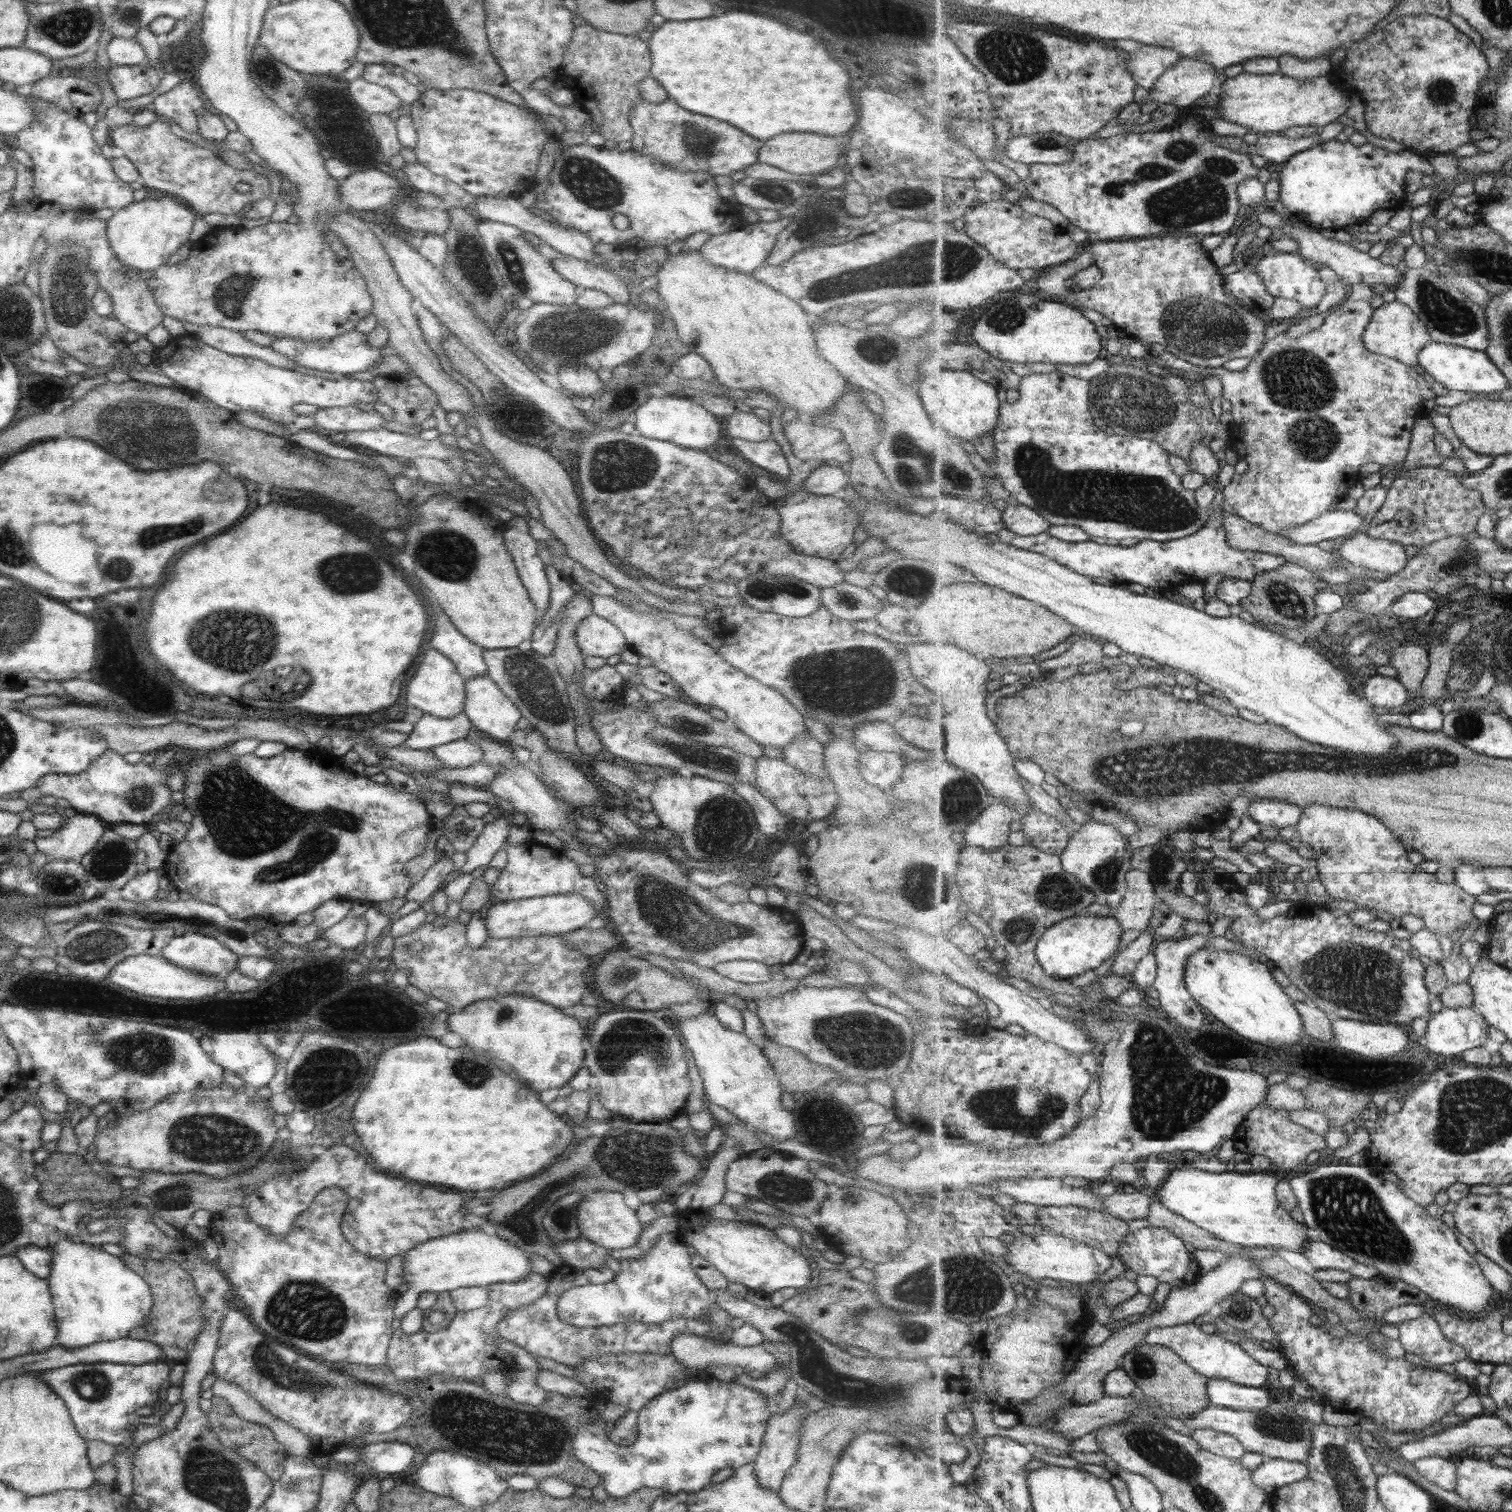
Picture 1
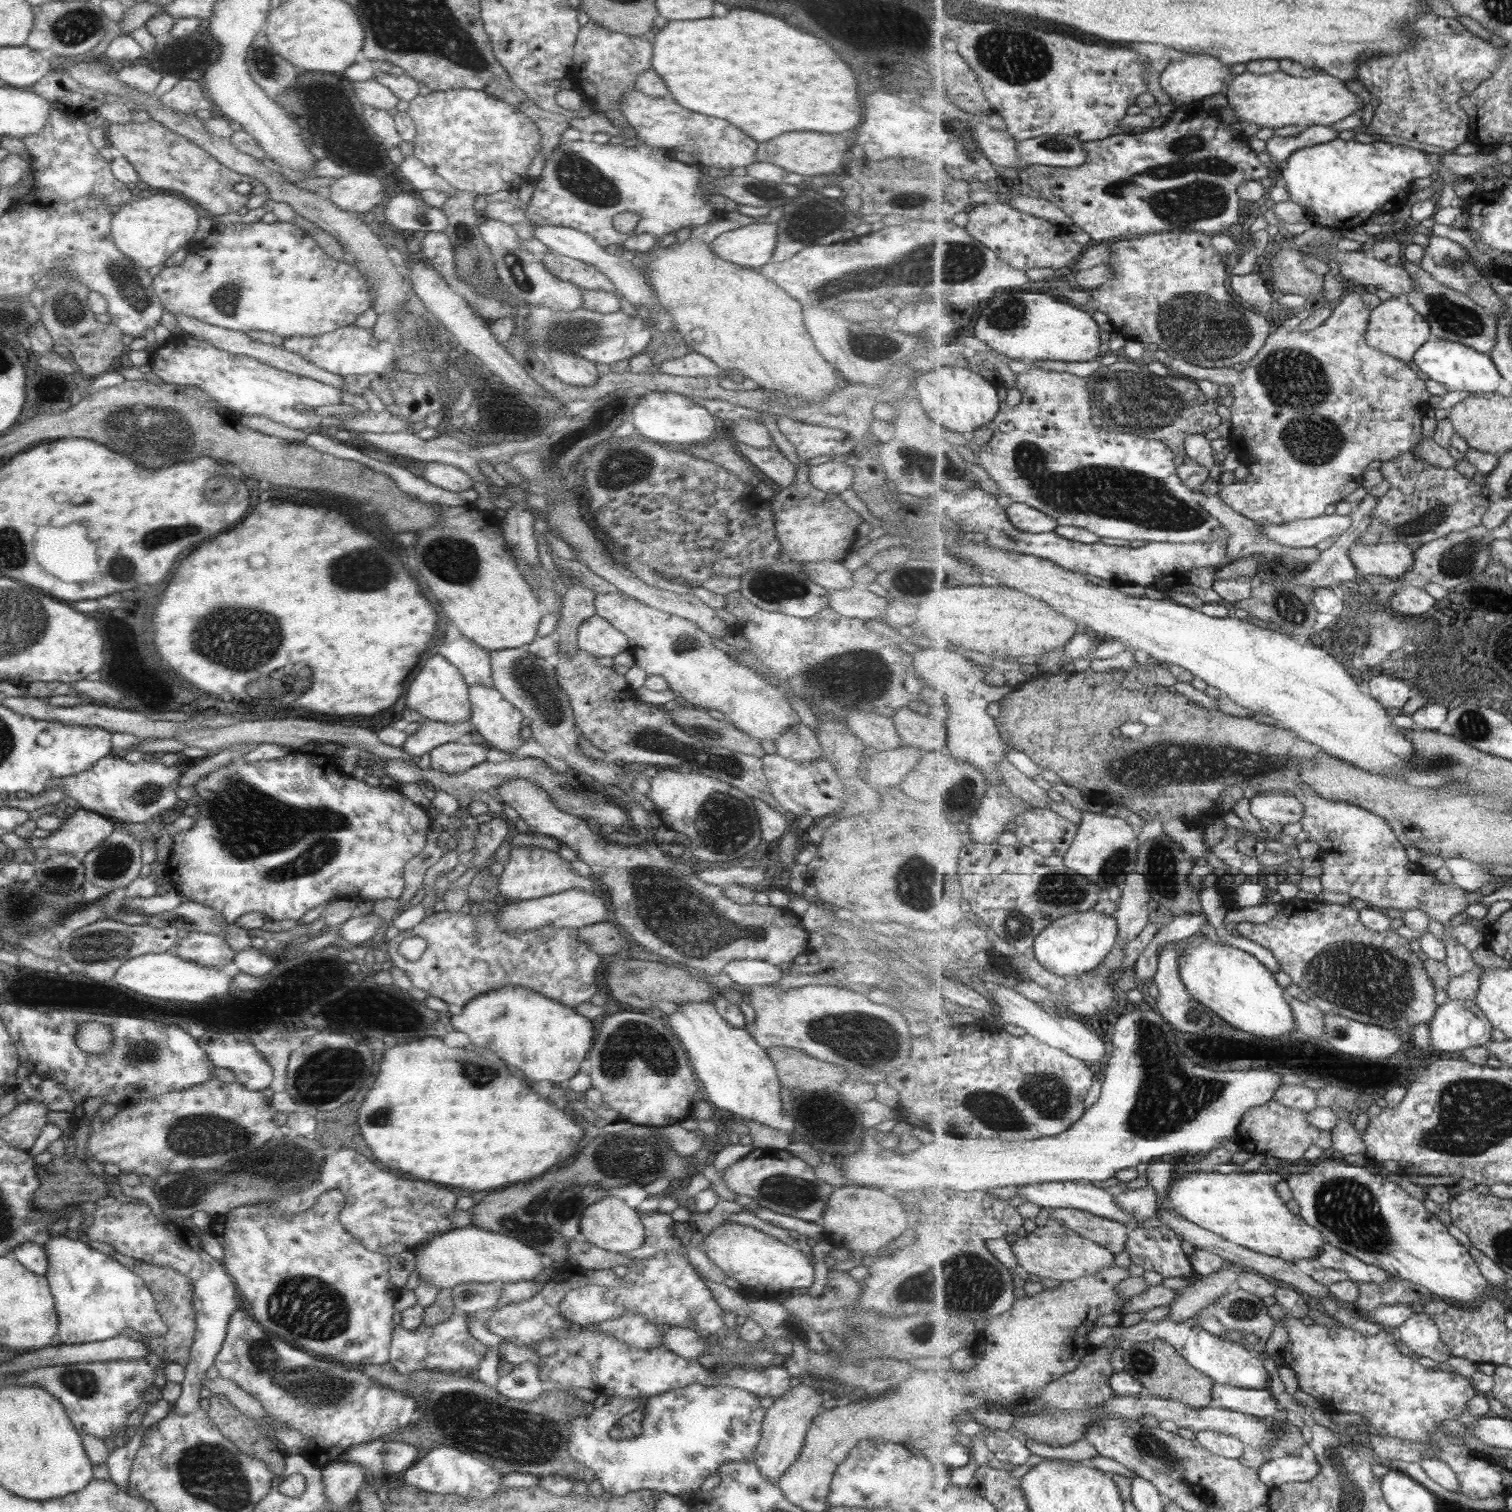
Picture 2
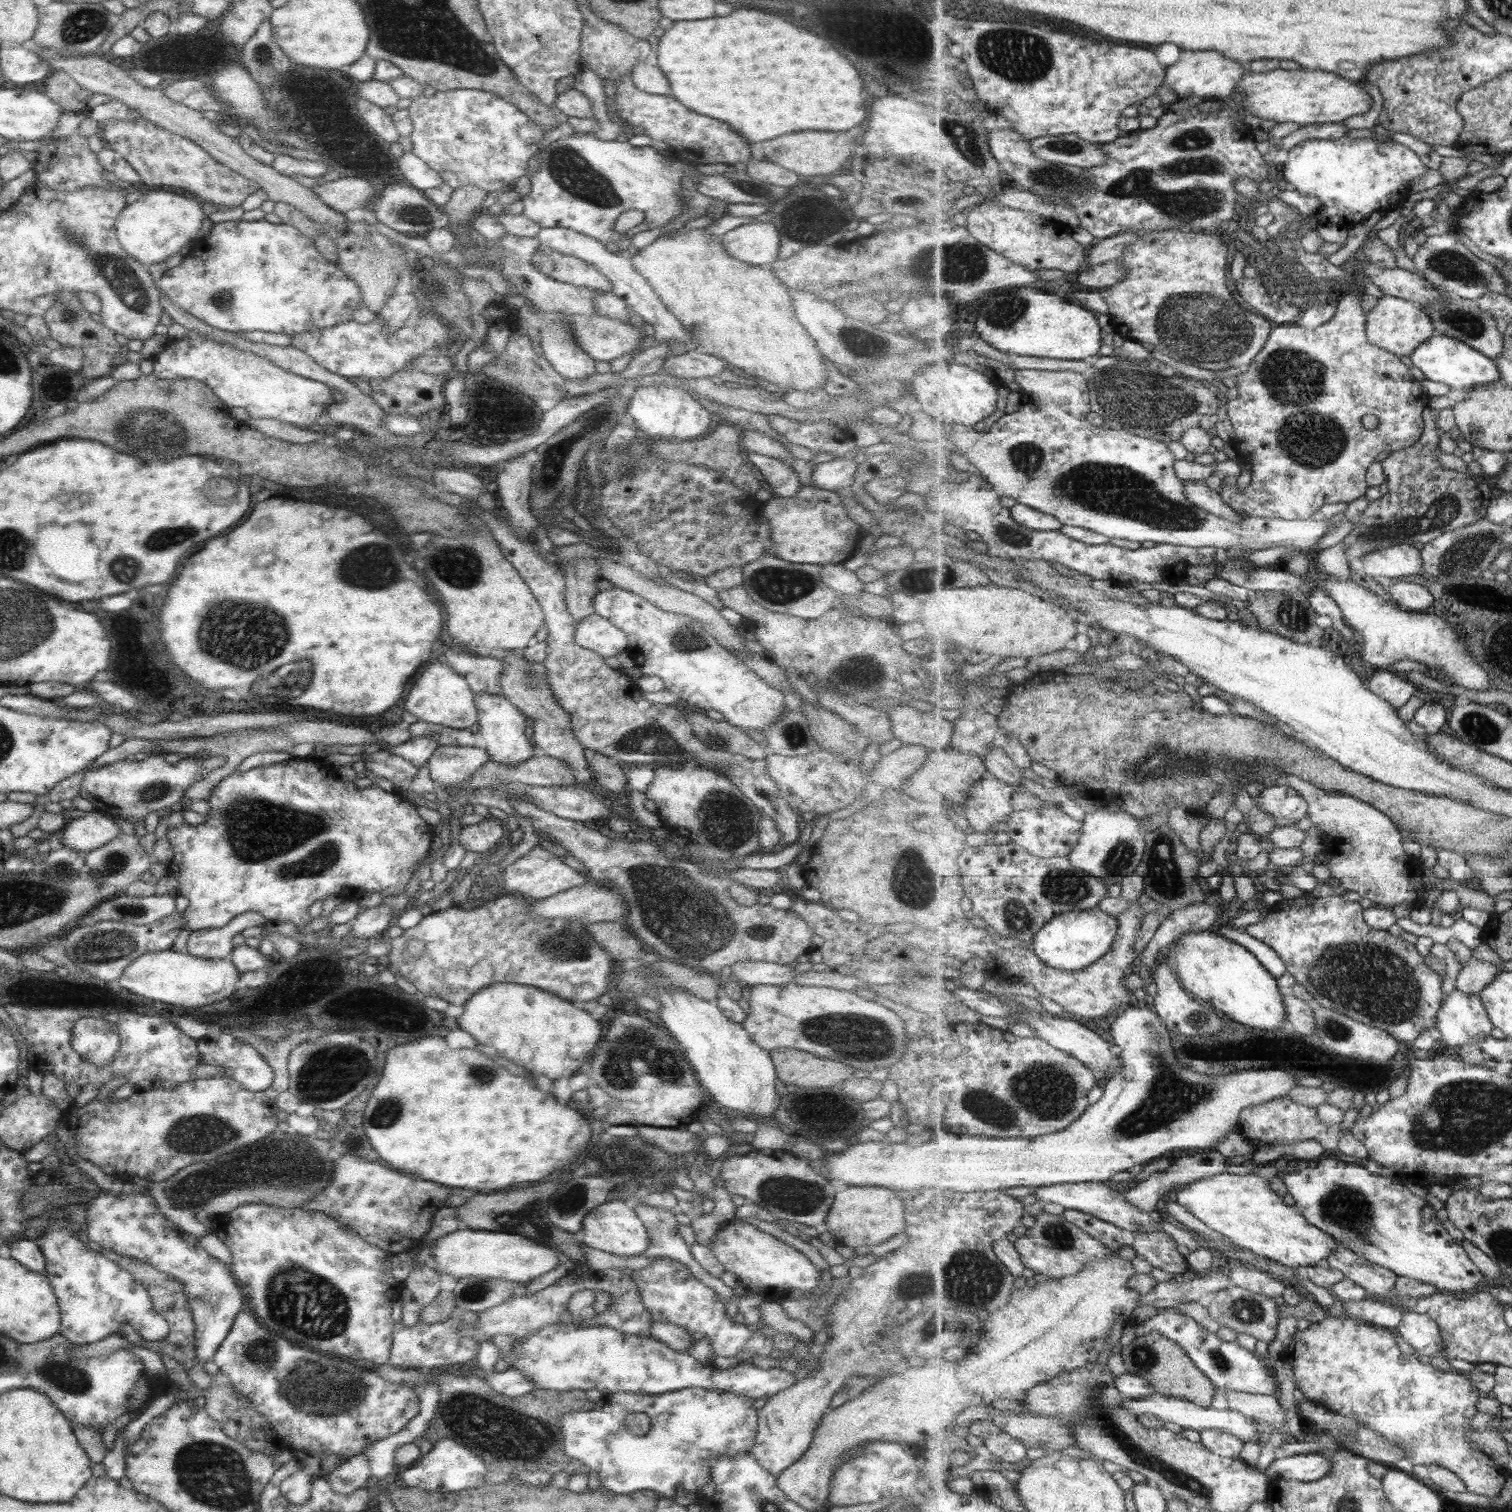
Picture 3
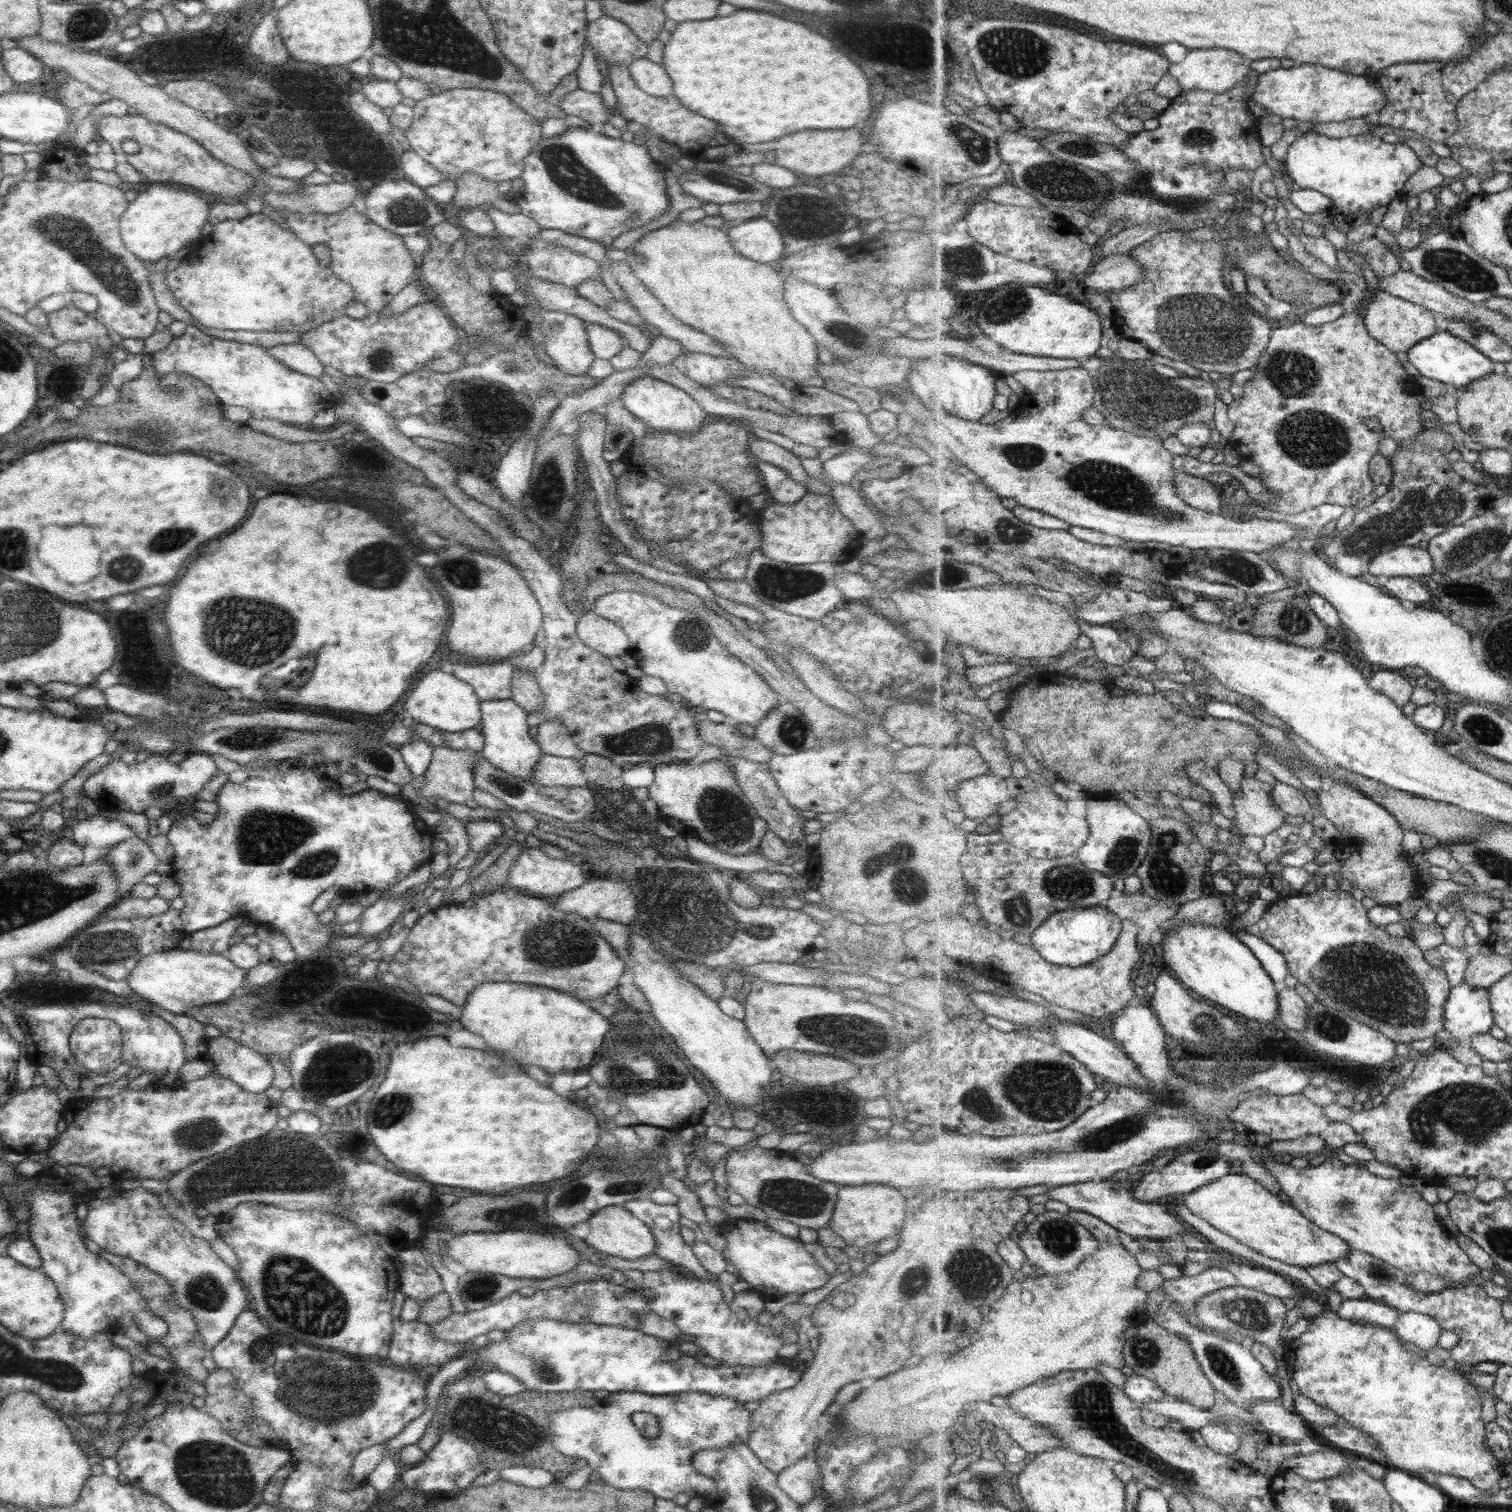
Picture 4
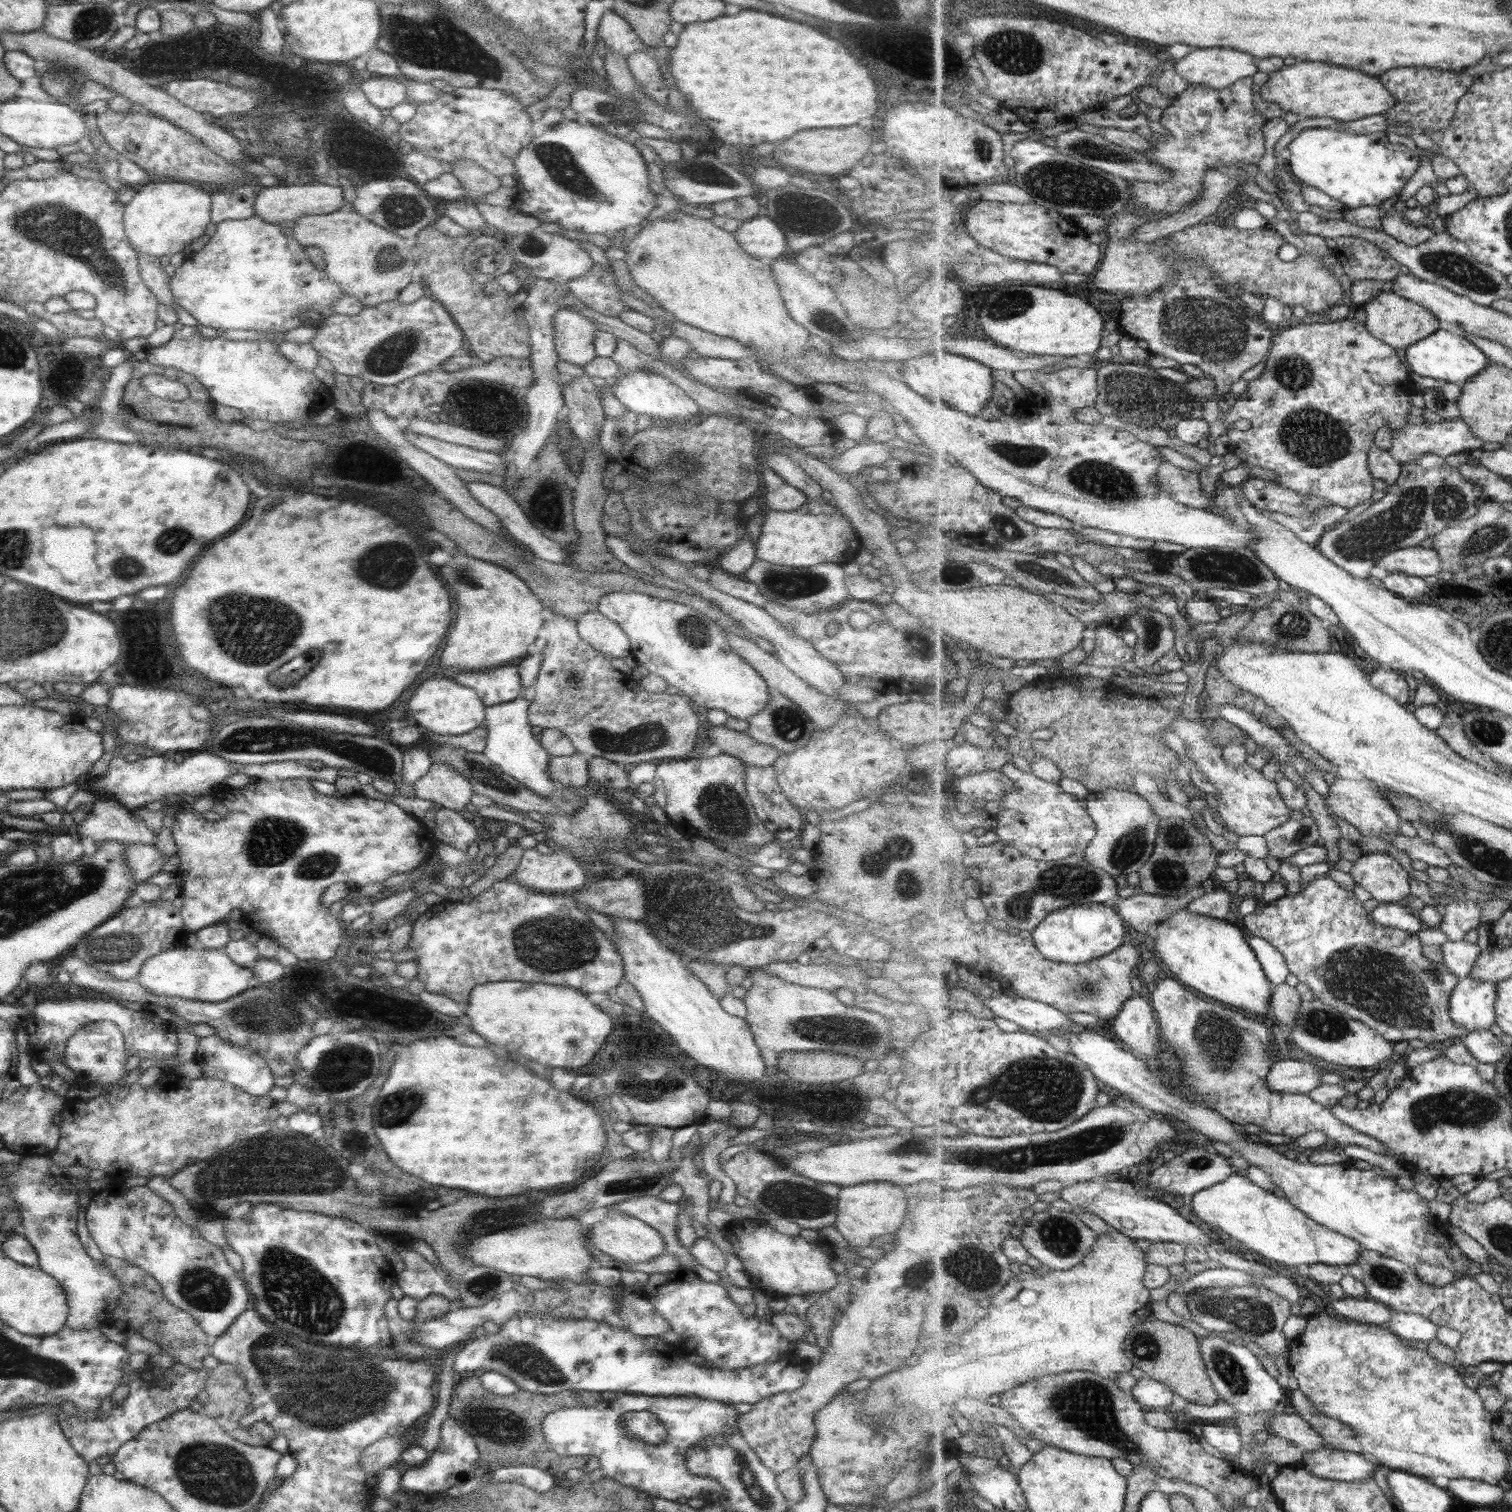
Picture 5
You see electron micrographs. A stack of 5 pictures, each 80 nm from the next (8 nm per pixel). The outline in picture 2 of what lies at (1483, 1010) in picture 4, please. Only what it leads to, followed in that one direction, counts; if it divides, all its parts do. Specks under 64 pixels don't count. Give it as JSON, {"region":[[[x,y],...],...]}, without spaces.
{"region":[[[1451,1000],[1438,1006],[1434,1020],[1429,1024],[1432,1048],[1447,1055],[1458,1056],[1463,1050],[1484,1046],[1491,1041],[1494,1026],[1475,1000]]]}

